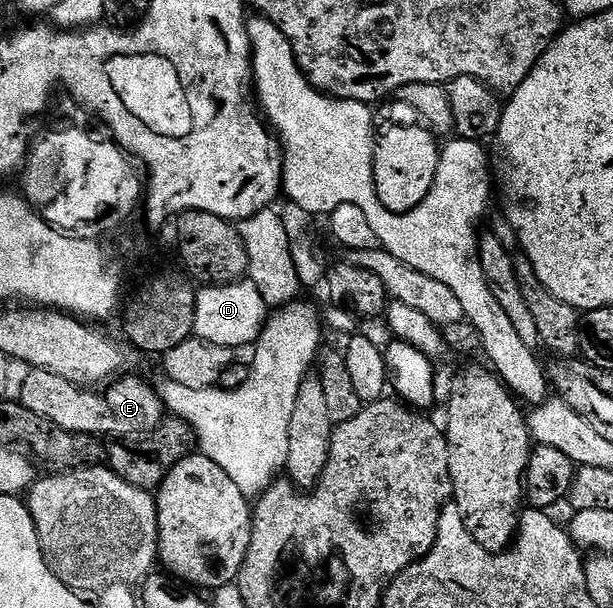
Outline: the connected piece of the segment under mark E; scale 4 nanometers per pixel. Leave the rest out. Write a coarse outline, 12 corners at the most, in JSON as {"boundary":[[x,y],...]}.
{"boundary":[[31,369],[22,406],[61,430],[150,434],[164,407],[149,381],[102,392]]}

